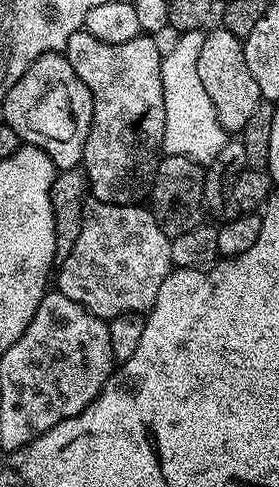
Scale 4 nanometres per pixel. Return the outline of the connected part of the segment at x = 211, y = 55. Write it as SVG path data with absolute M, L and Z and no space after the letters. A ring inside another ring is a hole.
M214 28L206 33L204 47L200 47L196 71L200 71L200 83L204 83L204 91L208 91L212 107L216 107L216 119L220 119L227 134L238 135L241 134L244 123L248 123L250 116L256 112L256 107L263 98L244 59L243 38L232 35L232 31L227 29Z

